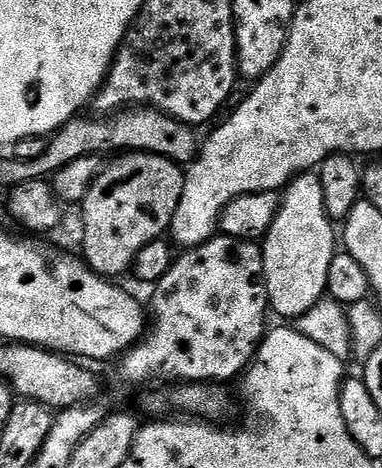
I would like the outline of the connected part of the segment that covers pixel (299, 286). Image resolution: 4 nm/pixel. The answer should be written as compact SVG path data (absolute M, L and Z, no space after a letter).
M303 172L292 178L282 191L277 216L261 242L267 300L270 309L283 317L280 319L298 320L327 294L329 264L337 253L337 230L331 225L333 219L326 212L318 173Z

